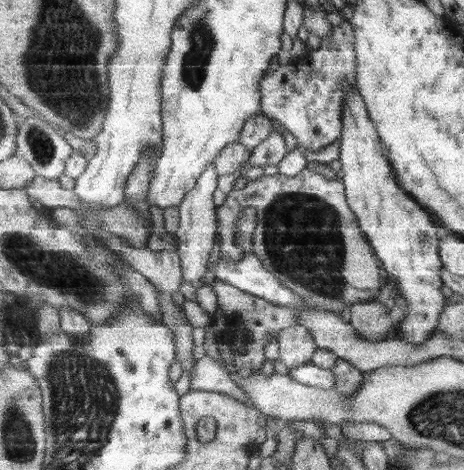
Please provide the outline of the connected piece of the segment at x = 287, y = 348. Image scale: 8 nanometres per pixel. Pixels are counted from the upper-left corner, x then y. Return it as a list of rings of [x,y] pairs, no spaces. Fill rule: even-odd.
[[[301,324],[282,330],[278,341],[280,358],[289,369],[311,363],[318,349],[312,332]]]

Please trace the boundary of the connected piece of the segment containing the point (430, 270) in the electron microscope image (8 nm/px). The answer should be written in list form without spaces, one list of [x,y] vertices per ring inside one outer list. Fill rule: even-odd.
[[[348,84],[347,88],[339,157],[347,201],[375,254],[383,261],[388,274],[394,276],[400,296],[407,302],[407,312],[399,325],[401,336],[407,342],[423,344],[438,333],[440,316],[446,307],[446,295],[442,291],[444,264],[440,257],[443,236],[439,236],[431,214],[404,188],[399,188],[397,174],[381,152],[378,127],[370,117],[363,95],[356,84]]]

